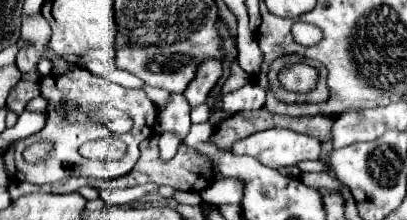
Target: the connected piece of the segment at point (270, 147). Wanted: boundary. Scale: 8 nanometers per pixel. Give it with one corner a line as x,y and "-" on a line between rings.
271,128
235,142
231,152
235,156
253,156
263,166
281,168
295,166
301,160
317,160
321,142
293,130

